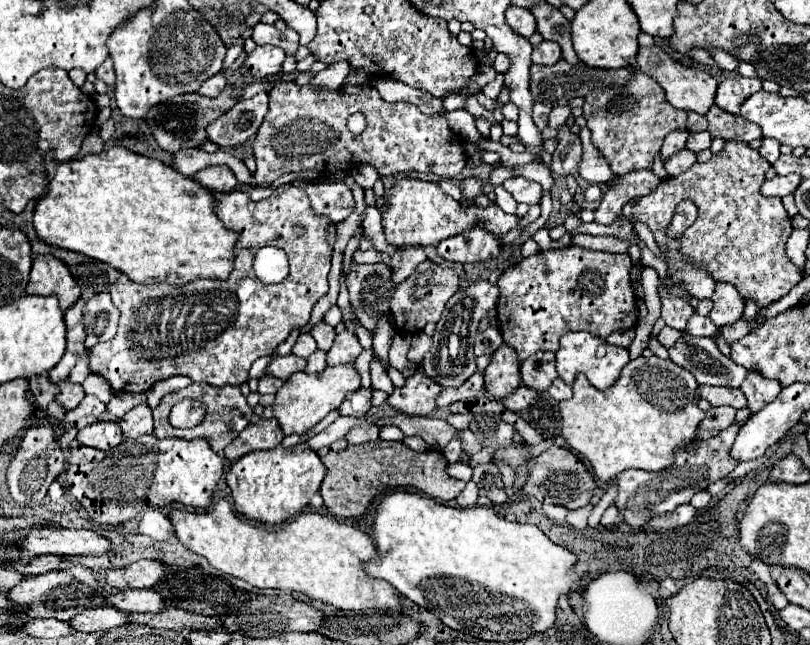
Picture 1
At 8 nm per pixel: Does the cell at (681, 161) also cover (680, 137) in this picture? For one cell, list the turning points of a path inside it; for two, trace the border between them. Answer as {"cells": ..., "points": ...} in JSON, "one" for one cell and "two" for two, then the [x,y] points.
{"cells":"two","points":[[664,163],[666,163],[674,154],[676,154],[676,152],[682,151],[684,148],[686,148]]}

